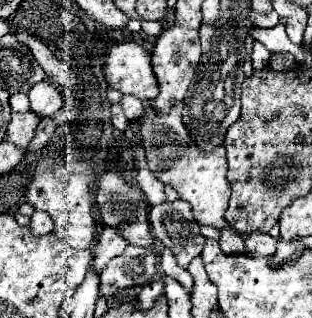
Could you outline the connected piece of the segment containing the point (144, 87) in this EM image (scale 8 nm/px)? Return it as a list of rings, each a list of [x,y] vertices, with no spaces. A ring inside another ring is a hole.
[[[134,42],[114,44],[108,50],[104,76],[108,86],[122,94],[132,94],[140,100],[152,100],[158,96],[158,80],[150,54]]]

